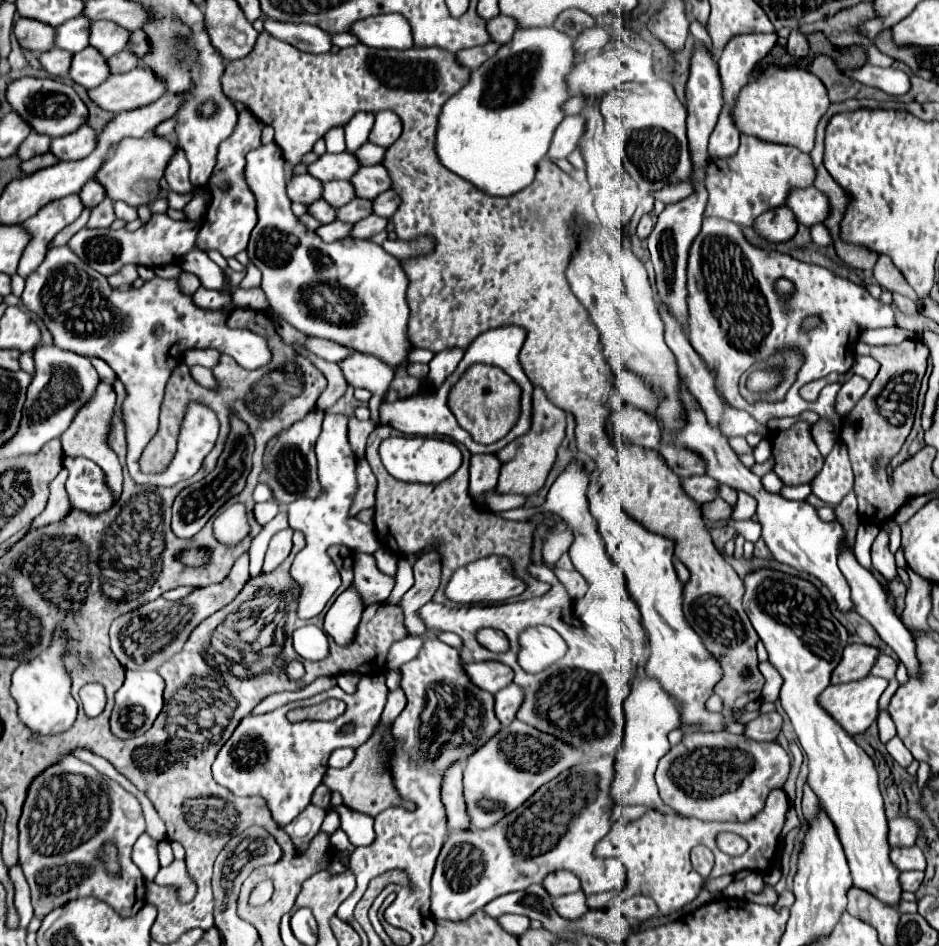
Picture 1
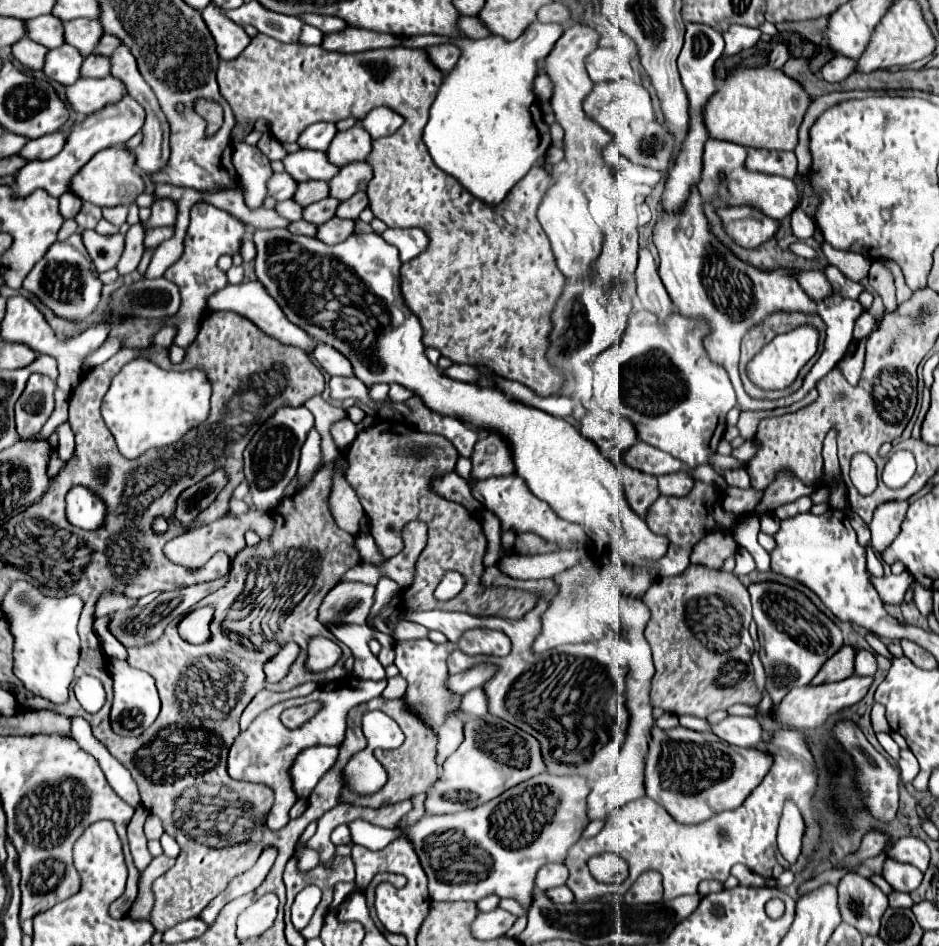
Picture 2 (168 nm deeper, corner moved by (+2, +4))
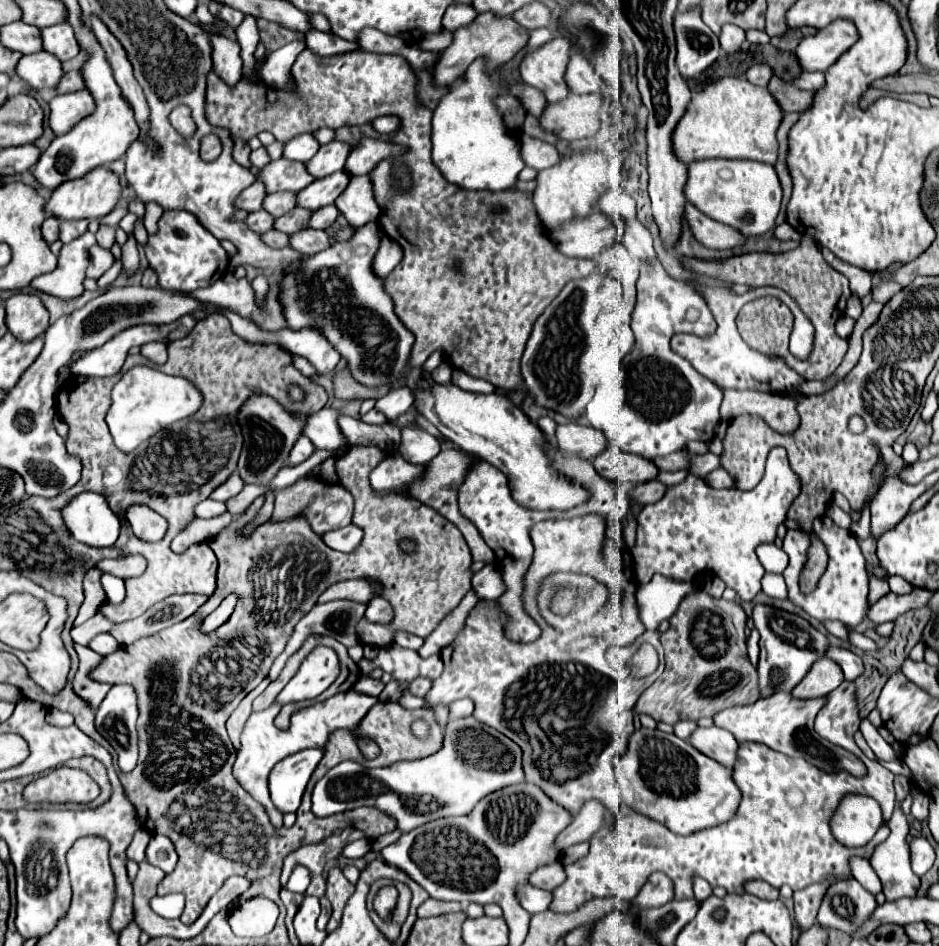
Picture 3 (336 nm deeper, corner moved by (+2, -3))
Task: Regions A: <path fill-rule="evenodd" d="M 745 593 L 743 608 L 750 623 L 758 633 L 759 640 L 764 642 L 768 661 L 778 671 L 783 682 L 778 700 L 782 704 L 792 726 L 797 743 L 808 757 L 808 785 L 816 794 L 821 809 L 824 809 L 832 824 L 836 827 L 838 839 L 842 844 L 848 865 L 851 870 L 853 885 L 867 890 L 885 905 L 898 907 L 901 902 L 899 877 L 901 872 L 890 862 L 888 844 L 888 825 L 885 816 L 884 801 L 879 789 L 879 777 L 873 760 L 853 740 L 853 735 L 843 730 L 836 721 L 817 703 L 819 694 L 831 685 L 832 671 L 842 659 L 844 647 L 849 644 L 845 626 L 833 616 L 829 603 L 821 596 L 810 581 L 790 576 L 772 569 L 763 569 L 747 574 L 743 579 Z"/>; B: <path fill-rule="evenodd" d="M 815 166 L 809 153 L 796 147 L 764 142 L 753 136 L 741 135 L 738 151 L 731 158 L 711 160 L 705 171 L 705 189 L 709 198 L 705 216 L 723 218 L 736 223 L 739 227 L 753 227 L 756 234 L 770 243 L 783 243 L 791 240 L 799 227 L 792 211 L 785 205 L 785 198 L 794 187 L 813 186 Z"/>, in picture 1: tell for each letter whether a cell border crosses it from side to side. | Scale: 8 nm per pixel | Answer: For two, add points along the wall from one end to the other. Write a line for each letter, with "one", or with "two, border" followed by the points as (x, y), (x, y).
A: one
B: two, border (784, 205), (775, 206), (764, 211), (753, 222), (753, 226)

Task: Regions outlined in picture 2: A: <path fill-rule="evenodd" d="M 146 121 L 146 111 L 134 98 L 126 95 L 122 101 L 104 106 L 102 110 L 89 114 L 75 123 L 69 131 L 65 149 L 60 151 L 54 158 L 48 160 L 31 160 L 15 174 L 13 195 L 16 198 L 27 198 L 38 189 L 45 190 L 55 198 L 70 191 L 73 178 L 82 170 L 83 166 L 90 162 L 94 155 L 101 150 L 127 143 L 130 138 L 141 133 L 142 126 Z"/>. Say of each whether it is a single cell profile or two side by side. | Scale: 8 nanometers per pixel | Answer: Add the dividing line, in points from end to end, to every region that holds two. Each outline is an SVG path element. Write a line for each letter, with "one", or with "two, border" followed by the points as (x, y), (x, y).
A: one

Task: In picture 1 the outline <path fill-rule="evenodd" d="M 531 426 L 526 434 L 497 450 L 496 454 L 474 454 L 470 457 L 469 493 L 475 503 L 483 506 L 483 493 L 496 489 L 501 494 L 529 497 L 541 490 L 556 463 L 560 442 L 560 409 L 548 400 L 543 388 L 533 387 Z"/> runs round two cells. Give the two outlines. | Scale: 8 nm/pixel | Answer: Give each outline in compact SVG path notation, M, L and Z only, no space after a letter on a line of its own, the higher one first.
M533 387L531 397L531 426L526 434L514 438L511 443L497 450L495 456L499 461L499 475L495 489L501 494L522 495L529 497L541 490L546 477L556 463L560 442L560 409L548 400L543 388Z
M471 455L469 465L469 493L478 506L483 506L483 493L495 489L498 475L499 461L495 455Z

